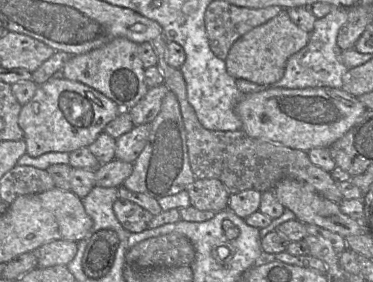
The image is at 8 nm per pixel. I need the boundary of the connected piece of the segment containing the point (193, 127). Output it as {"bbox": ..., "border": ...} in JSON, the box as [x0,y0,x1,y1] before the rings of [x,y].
{"bbox":[150,37,344,204],"border":[[[161,37],[150,43],[157,54],[157,67],[164,76],[164,84],[176,95],[179,102],[186,131],[189,162],[196,179],[217,179],[231,195],[245,190],[263,193],[272,190],[282,179],[292,178],[311,185],[320,195],[334,203],[339,204],[344,200],[330,172],[314,165],[307,152],[268,139],[250,137],[243,130],[212,131],[204,128],[188,102],[186,83],[181,71],[167,63],[167,40]]]}

